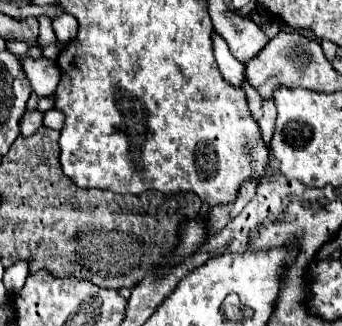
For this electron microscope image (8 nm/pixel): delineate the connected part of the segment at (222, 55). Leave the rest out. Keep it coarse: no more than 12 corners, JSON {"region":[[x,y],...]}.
{"region":[[213,32],[215,60],[223,78],[243,88],[243,64]]}

